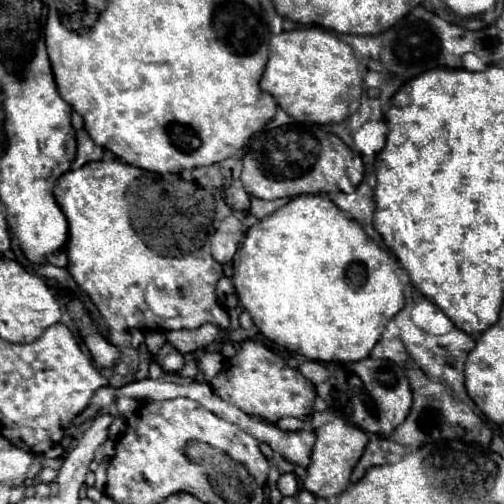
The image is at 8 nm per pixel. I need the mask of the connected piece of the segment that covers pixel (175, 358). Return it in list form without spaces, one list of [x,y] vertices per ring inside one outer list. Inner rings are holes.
[[[171,353],[165,359],[161,359],[161,367],[167,373],[177,373],[183,367],[183,357],[179,353]]]

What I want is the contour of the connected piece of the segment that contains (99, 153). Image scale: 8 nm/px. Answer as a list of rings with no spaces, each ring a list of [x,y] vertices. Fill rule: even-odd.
[[[81,129],[81,131],[77,133],[77,141],[79,141],[77,159],[75,159],[77,165],[83,165],[83,163],[89,163],[89,161],[99,161],[99,159],[103,159],[103,149],[97,147],[97,145],[89,139],[87,131]]]

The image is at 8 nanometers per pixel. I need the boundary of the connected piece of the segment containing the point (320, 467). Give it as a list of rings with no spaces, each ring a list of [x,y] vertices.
[[[335,419],[335,421],[321,425],[319,431],[317,431],[317,441],[315,441],[315,447],[313,447],[313,453],[311,453],[311,465],[307,467],[307,477],[303,481],[303,487],[311,495],[325,497],[325,499],[341,493],[345,489],[347,481],[349,481],[353,467],[363,457],[363,453],[367,451],[367,445],[369,445],[367,435],[351,423]]]

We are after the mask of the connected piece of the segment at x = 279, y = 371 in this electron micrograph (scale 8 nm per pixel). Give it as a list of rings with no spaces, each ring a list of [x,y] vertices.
[[[246,340],[241,345],[239,353],[223,365],[217,377],[211,379],[211,387],[221,399],[233,403],[247,415],[271,423],[277,423],[281,417],[287,415],[305,421],[313,419],[315,415],[315,407],[313,407],[315,387],[298,370],[285,365],[280,355],[258,341]]]

